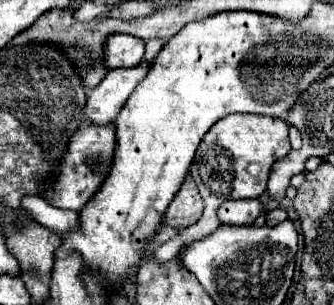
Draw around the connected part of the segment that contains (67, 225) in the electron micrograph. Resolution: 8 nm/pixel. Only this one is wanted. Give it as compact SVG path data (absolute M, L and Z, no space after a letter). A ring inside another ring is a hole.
M24 197L24 201L20 201L20 207L26 215L30 215L30 219L38 221L42 227L58 229L60 233L66 233L68 229L78 227L76 211L64 211L64 209L52 207L42 197Z

